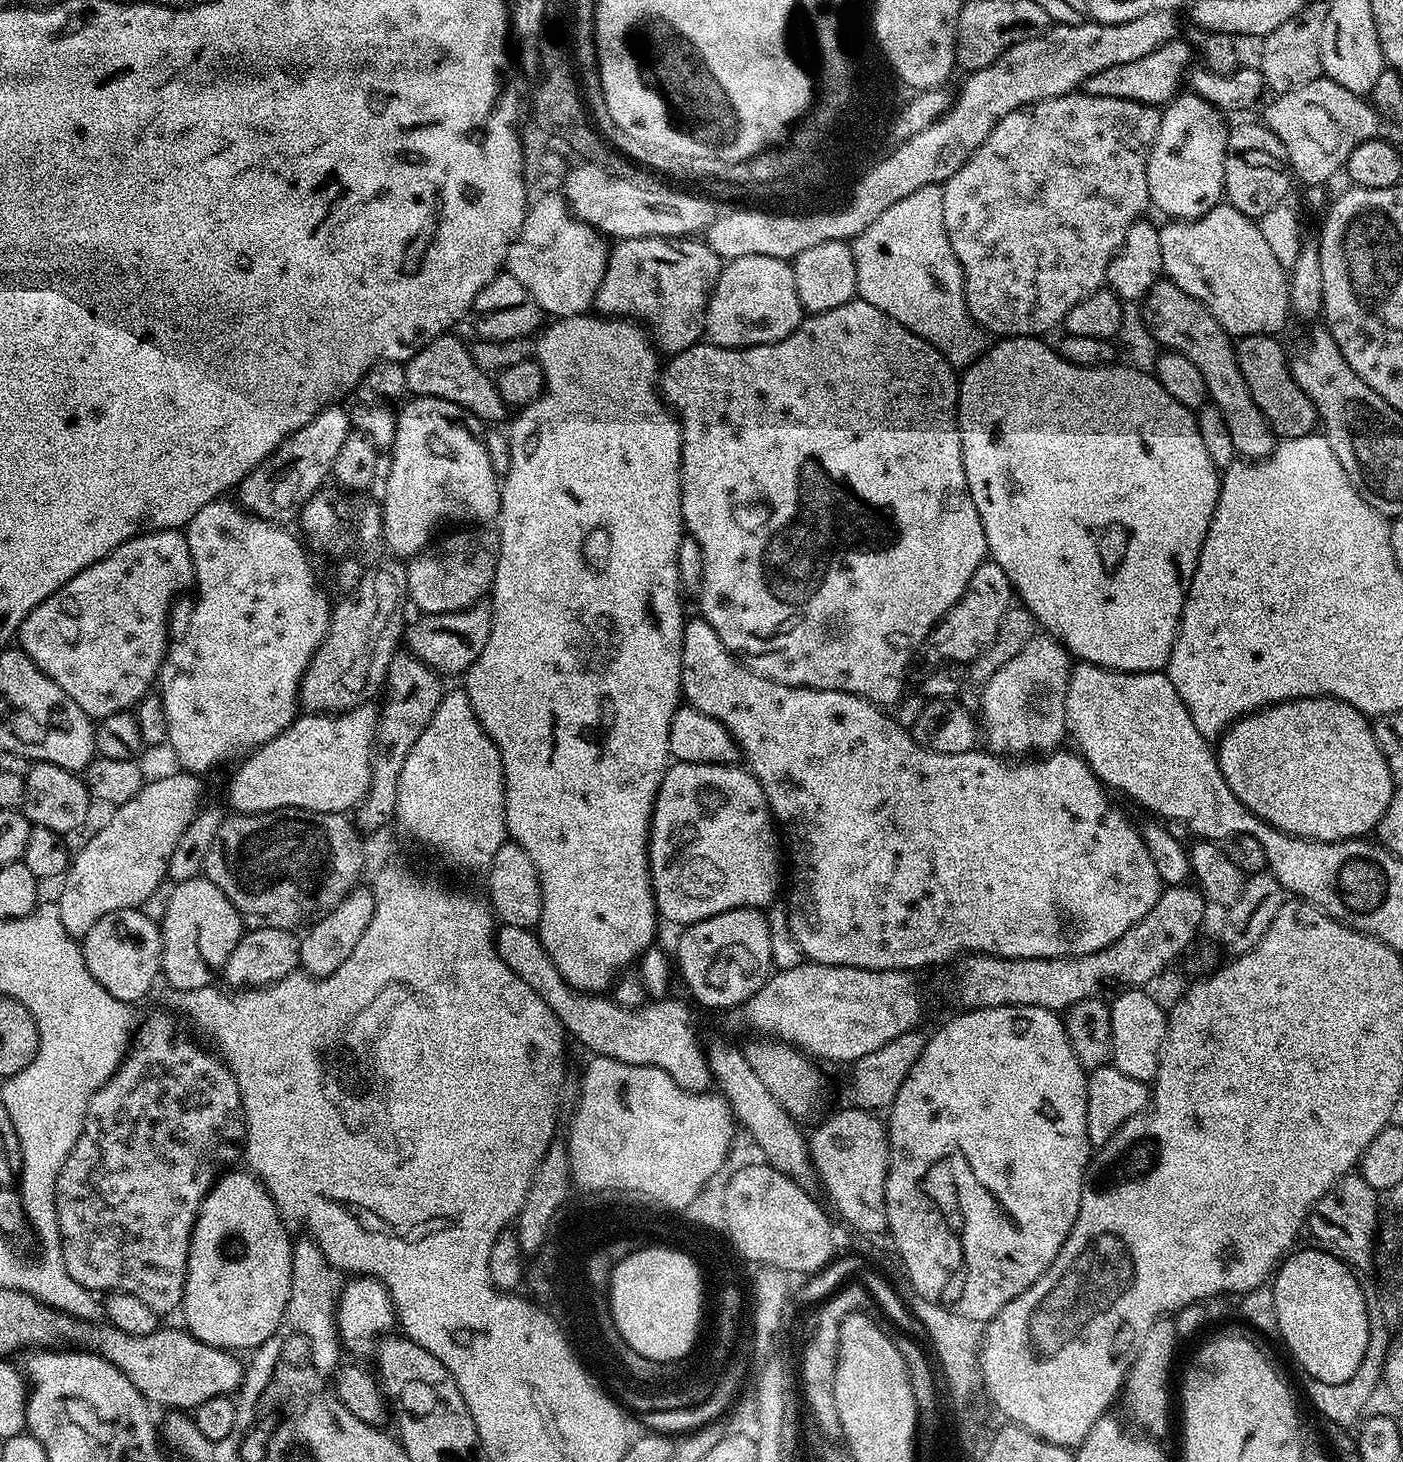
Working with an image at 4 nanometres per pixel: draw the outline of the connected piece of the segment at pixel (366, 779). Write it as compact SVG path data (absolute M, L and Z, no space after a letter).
M372 702L359 704L351 712L297 715L282 734L270 738L261 748L253 748L239 761L240 769L228 784L231 811L305 808L344 814L355 809L372 781L372 741L377 719L378 708Z

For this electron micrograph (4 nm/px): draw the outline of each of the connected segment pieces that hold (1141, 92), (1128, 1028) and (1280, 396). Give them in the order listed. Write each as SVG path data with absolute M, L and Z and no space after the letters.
M1177 38L1146 54L1146 58L1137 58L1134 62L1126 62L1122 66L1110 66L1110 70L1098 70L1098 74L1089 78L1082 88L1083 91L1102 98L1122 98L1136 100L1140 104L1164 106L1181 91L1180 83L1183 80L1185 83L1186 73L1189 71L1188 63L1191 60L1192 52L1188 49L1187 42L1183 38Z
M1132 986L1115 1001L1111 1001L1112 1009L1112 1058L1111 1063L1122 1074L1130 1074L1130 1078L1138 1078L1145 1082L1155 1081L1156 1071L1160 1065L1160 1051L1164 1049L1164 1039L1168 1033L1168 1012L1163 1008L1148 990L1141 990L1139 987Z
M1271 335L1241 336L1235 341L1236 357L1242 370L1242 378L1246 378L1246 386L1250 386L1250 394L1254 394L1258 410L1262 410L1268 425L1277 437L1289 440L1313 435L1318 424L1316 407L1292 377L1289 353L1284 353L1283 346L1276 340L1279 339Z

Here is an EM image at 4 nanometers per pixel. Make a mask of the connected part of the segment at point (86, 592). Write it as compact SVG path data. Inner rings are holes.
M167 528L161 532L145 532L135 536L132 540L128 540L122 546L118 546L106 558L94 562L89 568L82 570L74 578L70 578L70 582L66 582L57 592L50 594L50 598L43 600L37 608L30 610L28 617L20 623L18 646L28 655L30 662L34 662L34 666L38 666L38 670L42 670L42 674L46 674L46 678L58 682L58 686L62 686L62 690L66 690L66 694L70 694L70 698L74 698L74 702L78 702L78 706L82 706L82 710L87 716L92 717L93 721L99 722L110 714L135 709L140 699L153 691L160 674L160 663L163 662L164 654L170 647L168 611L172 608L172 599L183 588L191 589L195 578L194 566L190 558L190 546L183 531Z

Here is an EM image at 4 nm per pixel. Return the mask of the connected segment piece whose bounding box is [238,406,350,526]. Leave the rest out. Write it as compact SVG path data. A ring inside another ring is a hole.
M344 406L322 410L302 430L286 437L264 461L238 485L238 503L245 512L268 520L272 524L288 526L299 517L305 504L321 491L332 474L334 458L346 442L350 431L350 412Z

